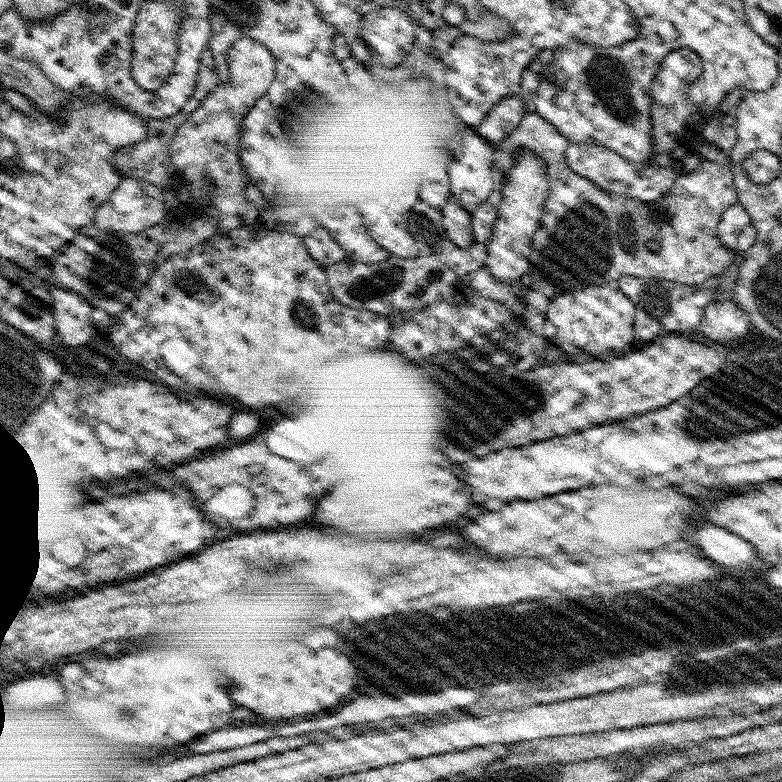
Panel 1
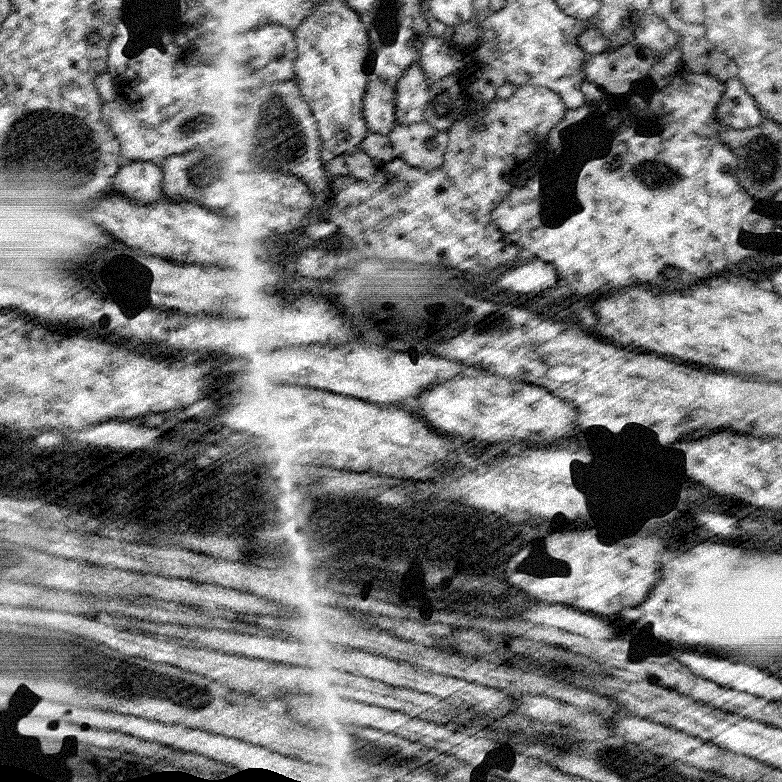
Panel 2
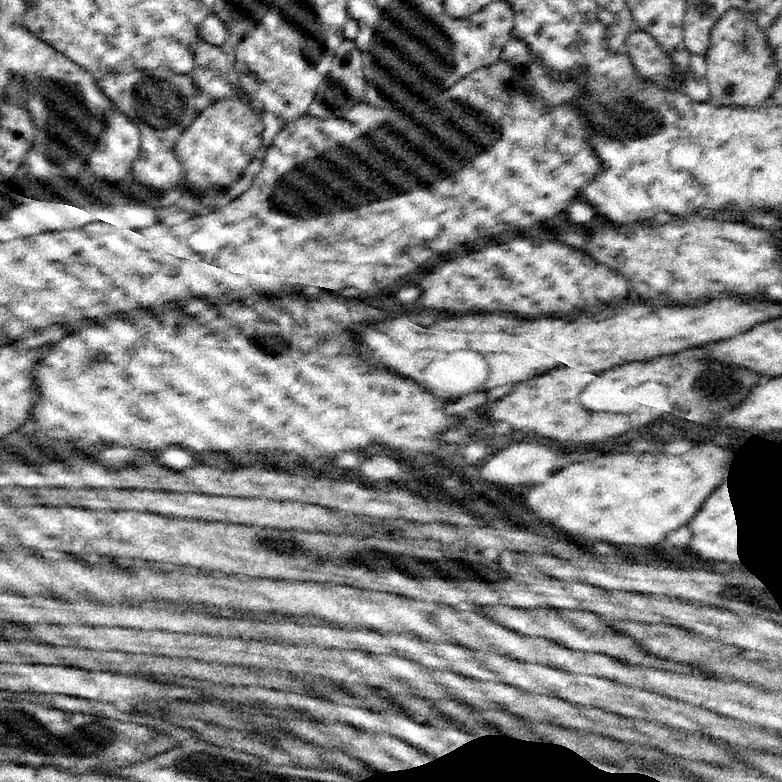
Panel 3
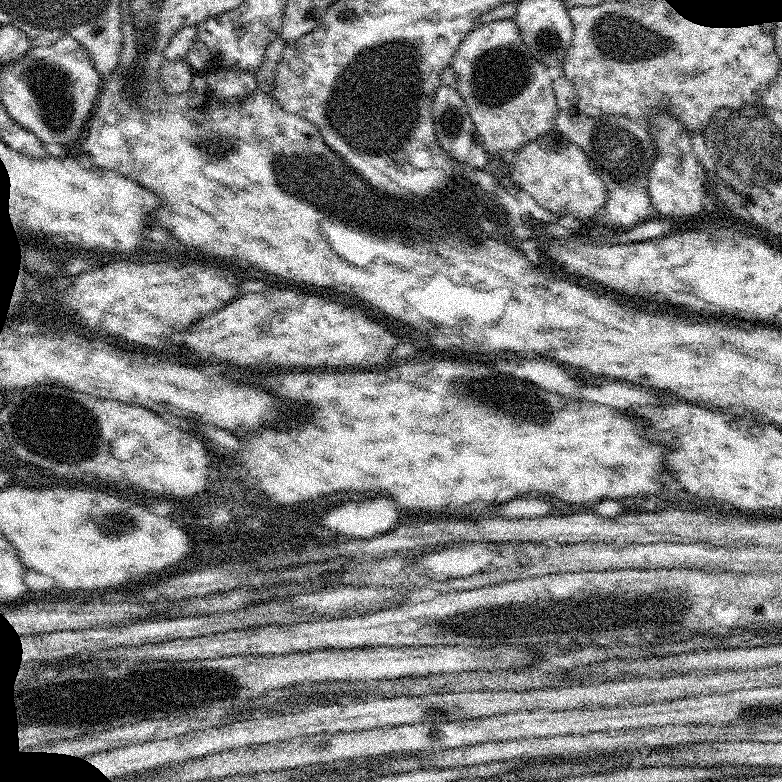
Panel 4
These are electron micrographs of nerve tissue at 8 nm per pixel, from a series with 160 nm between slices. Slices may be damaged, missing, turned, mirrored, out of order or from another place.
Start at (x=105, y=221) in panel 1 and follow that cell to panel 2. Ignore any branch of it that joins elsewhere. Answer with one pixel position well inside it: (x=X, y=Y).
(x=737, y=110)

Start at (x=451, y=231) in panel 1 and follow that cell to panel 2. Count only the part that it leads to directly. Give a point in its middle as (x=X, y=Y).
(x=410, y=90)

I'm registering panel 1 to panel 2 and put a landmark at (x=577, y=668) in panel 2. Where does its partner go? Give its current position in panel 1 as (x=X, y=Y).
(x=270, y=765)

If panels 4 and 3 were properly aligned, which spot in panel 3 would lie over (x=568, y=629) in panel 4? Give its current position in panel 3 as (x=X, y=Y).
(x=174, y=558)

